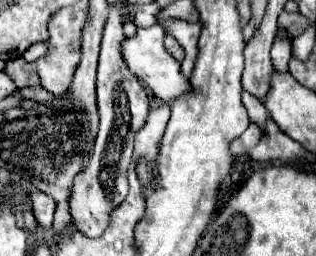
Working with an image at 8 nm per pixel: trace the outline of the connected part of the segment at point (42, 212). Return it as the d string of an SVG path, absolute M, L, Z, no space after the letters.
M26 183L26 197L28 201L32 201L32 213L34 213L34 219L40 227L50 227L52 225L52 217L54 217L54 201L40 193L34 185Z

